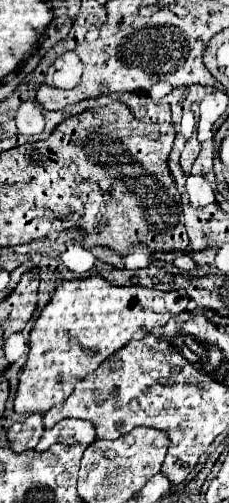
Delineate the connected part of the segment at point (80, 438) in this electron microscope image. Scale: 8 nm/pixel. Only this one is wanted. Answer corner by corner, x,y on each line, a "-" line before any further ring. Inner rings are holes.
63,419
53,429
45,429
35,451
47,451
55,443
85,443
95,441
95,427
83,419

